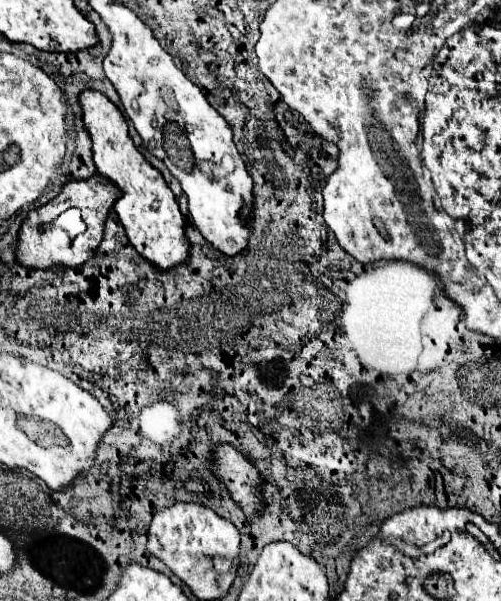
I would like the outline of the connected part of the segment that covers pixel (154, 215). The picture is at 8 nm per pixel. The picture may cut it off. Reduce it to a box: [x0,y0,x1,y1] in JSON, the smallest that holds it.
[80,90,190,270]

